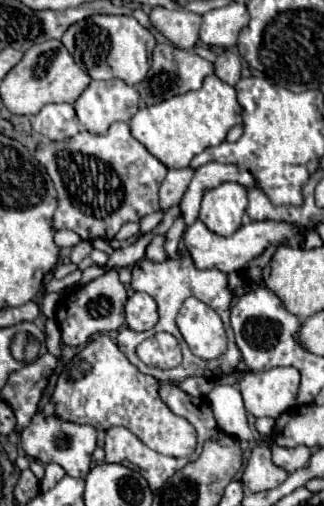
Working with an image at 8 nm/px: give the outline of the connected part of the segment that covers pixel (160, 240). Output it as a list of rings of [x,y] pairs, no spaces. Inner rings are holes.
[[[161,234],[161,236],[155,236],[155,238],[151,240],[151,244],[147,246],[145,258],[151,260],[151,262],[163,262],[163,260],[167,258],[163,244],[165,244],[165,236],[163,236],[163,234]]]

